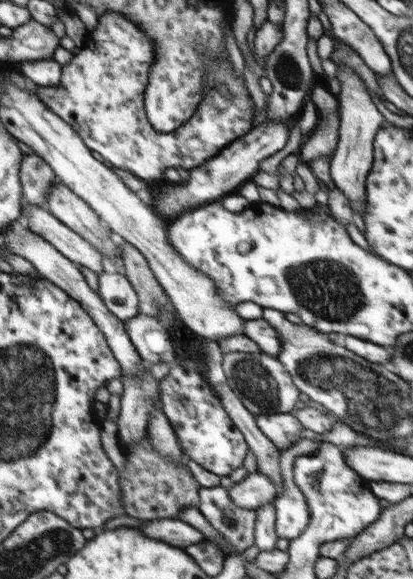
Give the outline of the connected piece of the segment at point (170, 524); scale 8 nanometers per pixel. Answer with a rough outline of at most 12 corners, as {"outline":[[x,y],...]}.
{"outline":[[176,518],[143,520],[142,533],[176,547],[206,541]]}

